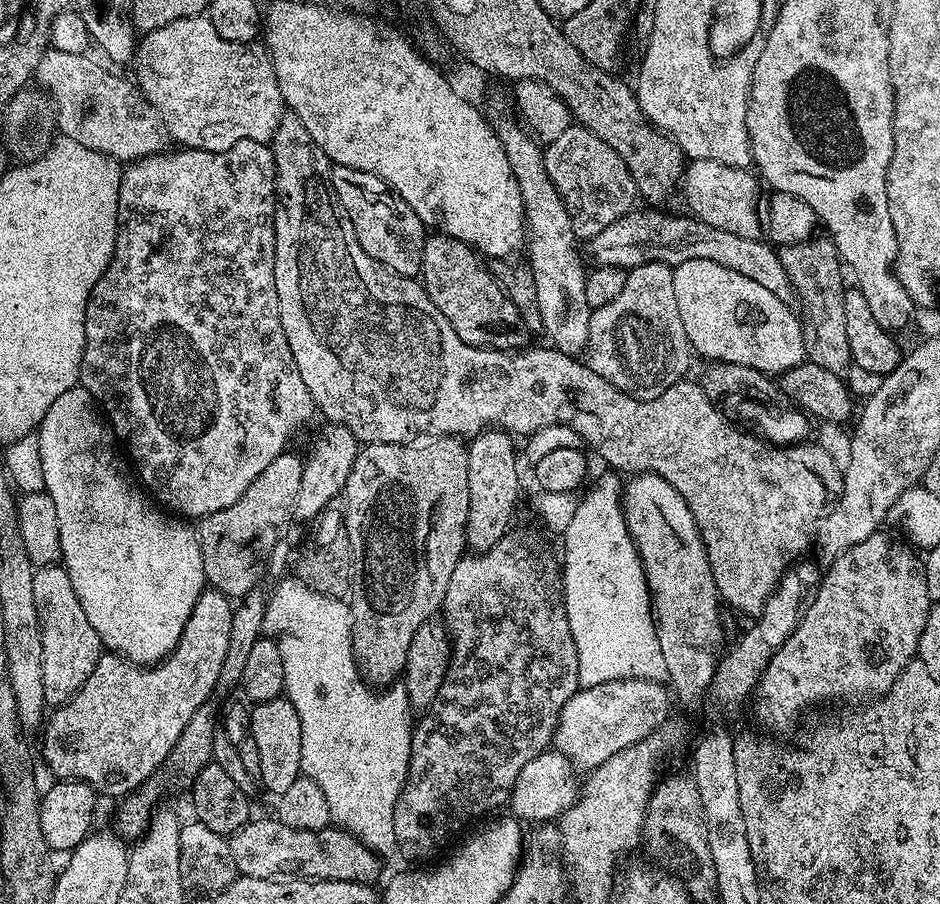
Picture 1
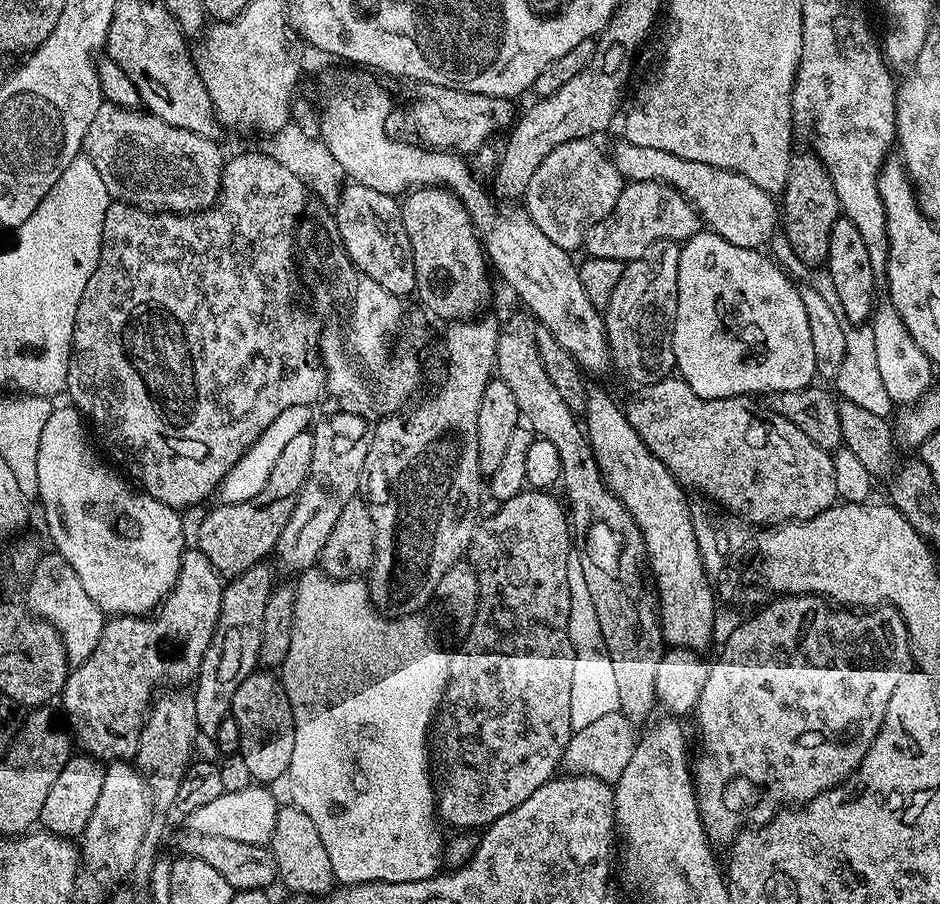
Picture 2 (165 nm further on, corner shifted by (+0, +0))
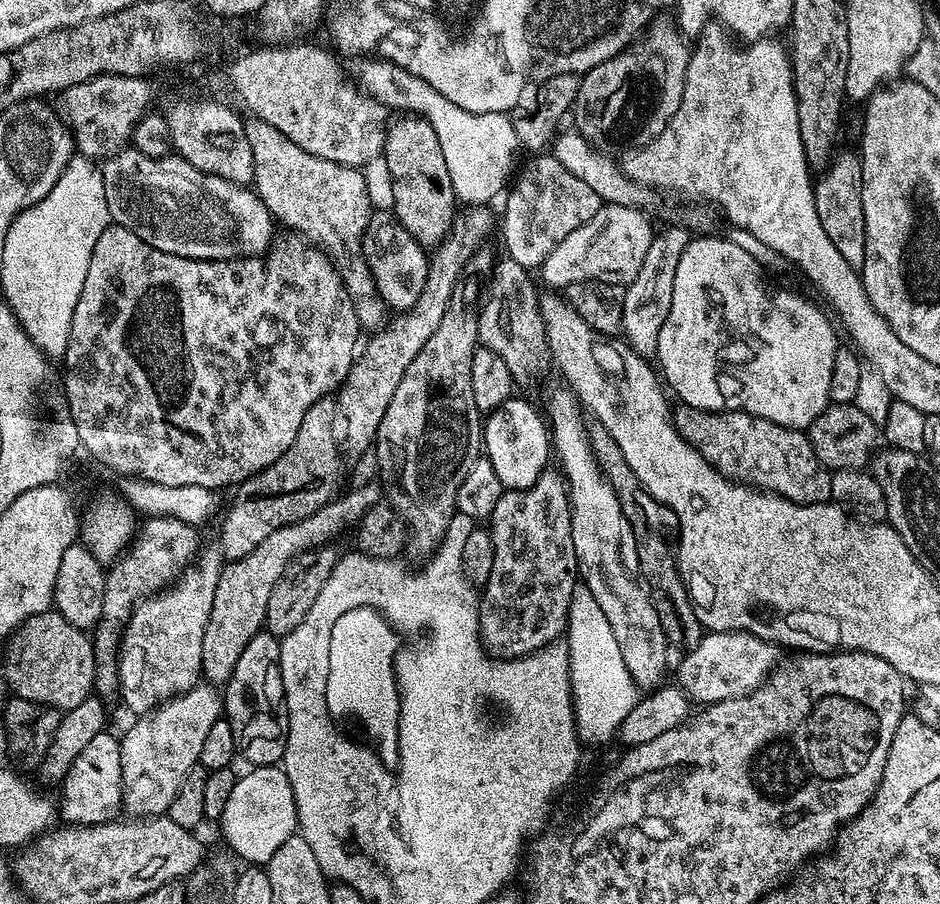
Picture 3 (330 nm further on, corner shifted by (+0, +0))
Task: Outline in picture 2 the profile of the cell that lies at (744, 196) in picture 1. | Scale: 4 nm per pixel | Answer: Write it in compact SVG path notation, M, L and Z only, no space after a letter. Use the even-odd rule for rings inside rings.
M634 180L625 183L613 212L590 229L582 248L589 257L627 262L645 256L652 245L663 240L686 241L701 228L700 215L680 192L656 180Z

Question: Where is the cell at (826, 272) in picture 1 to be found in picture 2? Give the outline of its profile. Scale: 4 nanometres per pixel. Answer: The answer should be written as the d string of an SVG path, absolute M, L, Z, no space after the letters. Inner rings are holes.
M800 150L793 155L782 199L782 233L790 246L807 266L823 265L828 258L830 230L834 222L841 219L842 213L834 182L830 182L826 166L822 166L814 153Z

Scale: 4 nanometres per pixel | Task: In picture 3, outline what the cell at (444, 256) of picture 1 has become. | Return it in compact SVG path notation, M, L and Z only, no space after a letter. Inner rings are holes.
M398 120L397 124L392 122L387 125L382 153L393 178L394 215L421 248L432 250L444 243L444 235L450 230L452 219L458 211L450 170L446 170L446 158L442 158L442 146L438 146L438 134L434 134L428 120Z

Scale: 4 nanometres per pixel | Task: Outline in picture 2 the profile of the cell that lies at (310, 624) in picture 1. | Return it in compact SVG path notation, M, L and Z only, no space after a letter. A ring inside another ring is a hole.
M314 567L299 573L298 581L294 586L296 597L290 654L286 654L282 665L282 683L288 695L290 710L294 714L294 758L290 769L291 803L298 810L302 810L302 814L306 814L310 822L314 822L314 827L318 829L318 838L324 840L326 854L332 856L333 874L337 881L418 882L435 876L441 871L438 862L445 855L446 839L444 840L442 833L436 832L442 828L442 824L436 814L436 790L433 787L434 776L430 771L430 729L444 700L444 691L450 678L449 653L440 652L439 646L432 641L427 626L420 618L389 618L377 612L372 606L372 599L368 597L368 586L363 579L335 580L321 572L319 567Z

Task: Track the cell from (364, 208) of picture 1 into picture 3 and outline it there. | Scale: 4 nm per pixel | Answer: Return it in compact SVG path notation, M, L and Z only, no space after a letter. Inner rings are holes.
M377 211L368 221L368 228L364 231L364 261L368 263L368 269L376 283L376 295L389 309L397 308L397 313L407 313L424 293L430 263L429 257L424 256L427 256L425 249L421 248L420 243L400 225L391 211Z

